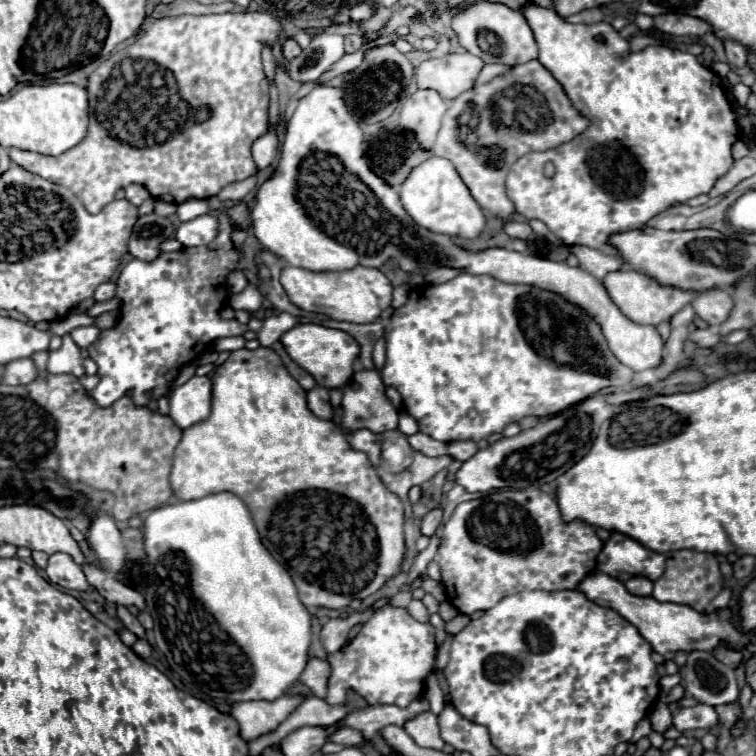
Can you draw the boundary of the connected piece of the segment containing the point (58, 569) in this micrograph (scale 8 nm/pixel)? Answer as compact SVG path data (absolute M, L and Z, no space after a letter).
M69 554L49 556L45 574L49 576L51 584L57 584L67 590L87 590L89 588L81 566L77 566Z

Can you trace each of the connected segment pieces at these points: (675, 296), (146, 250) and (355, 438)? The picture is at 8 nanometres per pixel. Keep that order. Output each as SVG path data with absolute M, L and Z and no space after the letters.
M619 270L619 272L611 272L603 278L603 286L607 288L611 300L617 304L617 308L633 322L637 324L649 324L649 326L657 326L661 322L667 322L675 312L679 312L685 304L693 302L695 292L685 292L681 288L673 288L673 286L661 286L657 284L657 280L653 280L651 276L633 272L633 270Z
M157 214L139 216L129 240L129 254L139 260L155 260L159 256L159 244L173 238L173 234L175 228L167 218Z
M357 430L349 436L349 444L355 450L365 452L373 466L381 464L381 434L373 434L369 430Z

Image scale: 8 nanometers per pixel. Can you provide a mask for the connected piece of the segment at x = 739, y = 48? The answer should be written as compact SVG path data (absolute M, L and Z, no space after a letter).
M723 40L723 46L725 46L725 54L727 54L729 64L733 64L737 68L743 68L747 64L747 48L741 42Z

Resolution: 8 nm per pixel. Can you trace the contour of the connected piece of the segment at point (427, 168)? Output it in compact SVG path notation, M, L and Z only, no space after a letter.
M433 156L411 170L409 178L401 186L401 204L415 224L435 234L447 234L453 238L471 240L477 238L485 228L485 216L481 206L469 194L455 166L445 158Z

